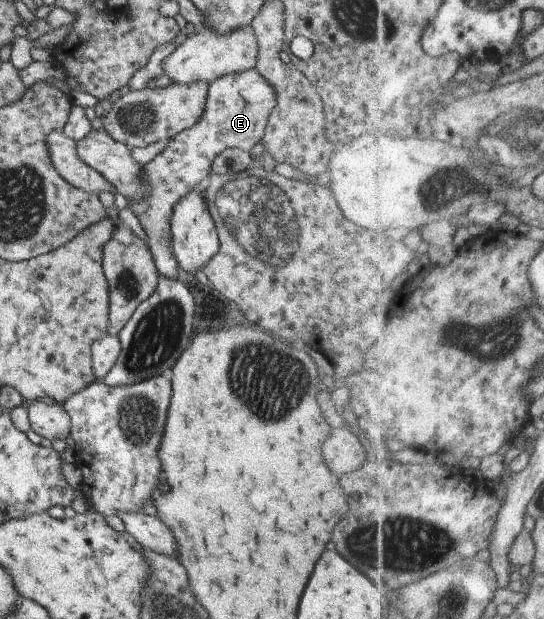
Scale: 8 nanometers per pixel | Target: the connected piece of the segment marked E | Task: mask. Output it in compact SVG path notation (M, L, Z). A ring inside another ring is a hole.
M254 68L231 73L208 83L201 117L187 129L167 139L167 147L155 155L149 163L141 166L141 181L147 187L147 197L139 201L127 201L127 209L133 213L143 229L158 275L177 279L177 263L171 254L171 233L169 219L175 203L200 187L210 173L211 161L223 149L234 148L251 151L259 142L271 109L275 107L275 90Z

